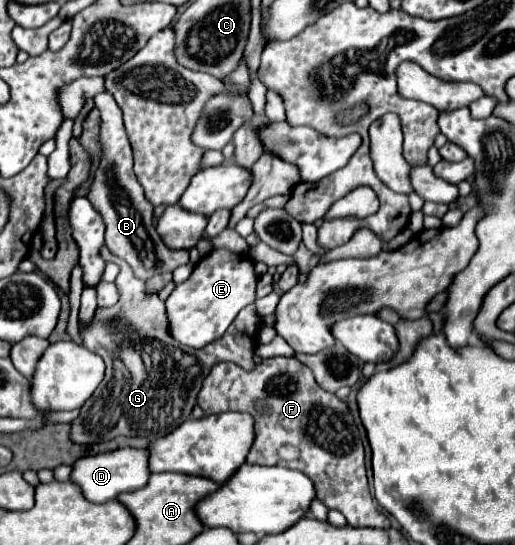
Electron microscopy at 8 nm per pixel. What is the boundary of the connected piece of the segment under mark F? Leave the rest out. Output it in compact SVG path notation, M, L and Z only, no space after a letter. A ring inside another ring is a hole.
M265 358L251 372L245 372L231 362L221 362L203 380L197 404L205 414L231 410L253 416L255 442L247 456L249 464L285 466L305 472L315 484L317 498L327 508L339 510L347 518L349 526L389 528L389 518L377 510L369 494L367 470L363 462L365 448L349 406L335 394L319 388L311 370L297 358ZM257 398L271 406L267 416L261 416L255 410L253 402ZM291 448L295 448L297 454L291 452Z

